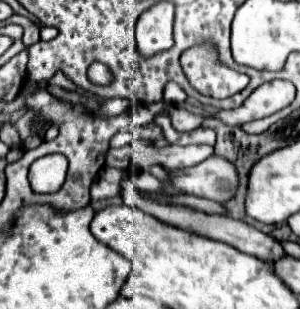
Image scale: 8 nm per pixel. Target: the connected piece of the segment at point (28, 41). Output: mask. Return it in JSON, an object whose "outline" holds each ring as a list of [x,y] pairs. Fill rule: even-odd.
{"outline":[[[18,17],[18,25],[24,29],[24,37],[22,37],[22,41],[24,41],[24,47],[30,47],[32,43],[36,43],[36,41],[40,41],[40,37],[38,37],[38,25],[36,23],[32,23],[30,19],[26,19],[26,17]]]}

